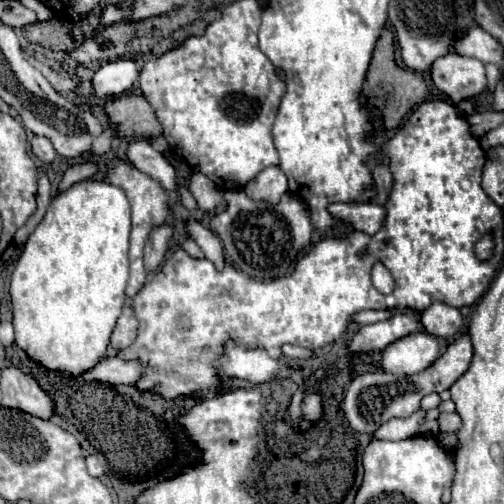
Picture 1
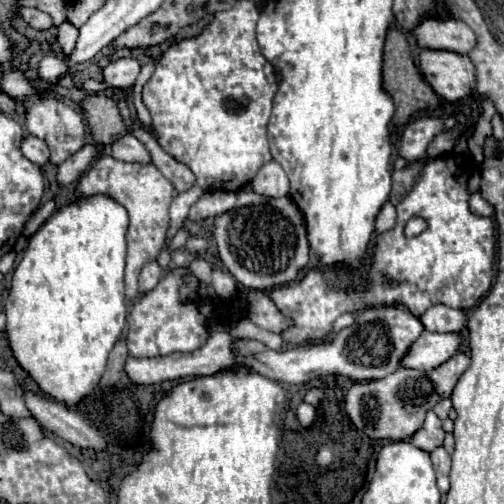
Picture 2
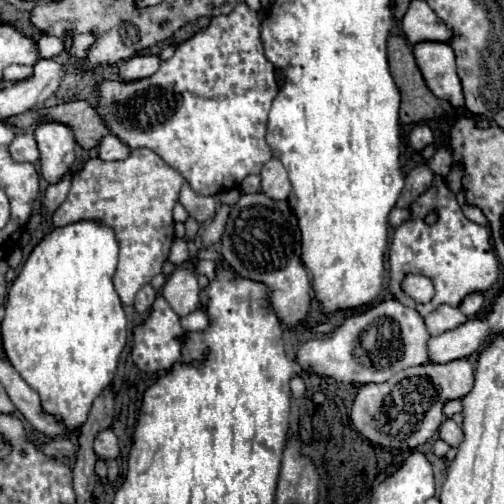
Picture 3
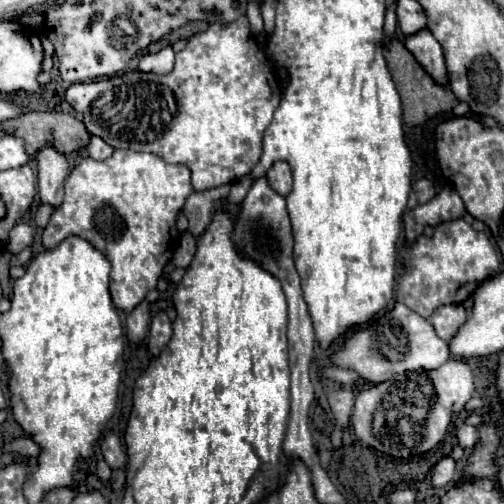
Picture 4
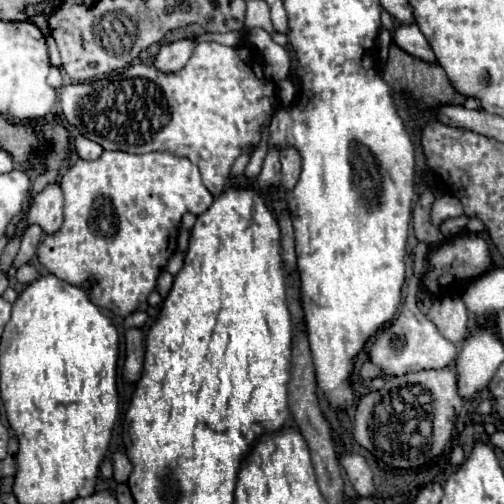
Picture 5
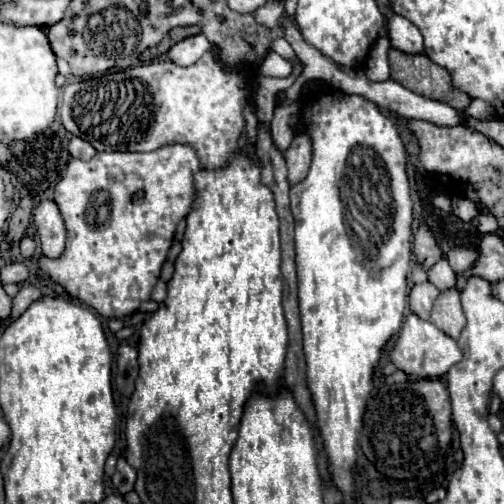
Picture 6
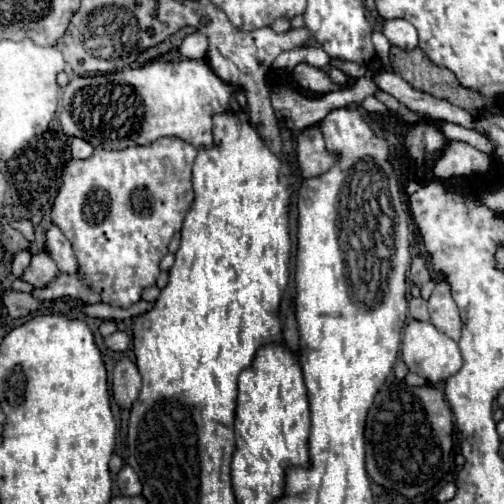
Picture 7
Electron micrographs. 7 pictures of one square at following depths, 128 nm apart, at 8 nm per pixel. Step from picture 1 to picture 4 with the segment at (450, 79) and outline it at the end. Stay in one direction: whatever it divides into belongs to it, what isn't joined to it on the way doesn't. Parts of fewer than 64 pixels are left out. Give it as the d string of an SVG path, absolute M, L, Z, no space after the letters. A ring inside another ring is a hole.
M420 30L406 38L406 48L414 54L420 66L442 86L448 86L448 72L444 70L444 50L440 42L428 32Z

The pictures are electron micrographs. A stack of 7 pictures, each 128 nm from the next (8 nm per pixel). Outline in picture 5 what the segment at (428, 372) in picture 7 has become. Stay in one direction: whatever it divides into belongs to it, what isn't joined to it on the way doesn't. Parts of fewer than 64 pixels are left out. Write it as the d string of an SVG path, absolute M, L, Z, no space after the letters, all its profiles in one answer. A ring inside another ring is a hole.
M406 298L398 316L382 330L378 330L374 344L368 350L368 360L376 364L384 376L402 376L408 372L446 368L448 364L454 362L456 352L458 348L450 340L440 336L438 328L420 312L416 300Z

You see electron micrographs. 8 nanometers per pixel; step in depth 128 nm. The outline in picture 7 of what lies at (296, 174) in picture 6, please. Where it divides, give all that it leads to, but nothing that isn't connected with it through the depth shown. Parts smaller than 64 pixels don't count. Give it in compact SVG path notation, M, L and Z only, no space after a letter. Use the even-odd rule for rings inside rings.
M310 126L296 136L296 162L302 178L314 178L324 174L334 162L336 154L328 154L324 136L318 126Z

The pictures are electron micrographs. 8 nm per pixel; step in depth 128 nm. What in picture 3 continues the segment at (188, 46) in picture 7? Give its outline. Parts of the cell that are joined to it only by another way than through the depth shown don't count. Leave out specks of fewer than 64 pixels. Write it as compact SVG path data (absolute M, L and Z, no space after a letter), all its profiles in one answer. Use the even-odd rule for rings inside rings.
M132 56L122 62L118 74L124 82L134 82L152 76L160 68L158 56Z

